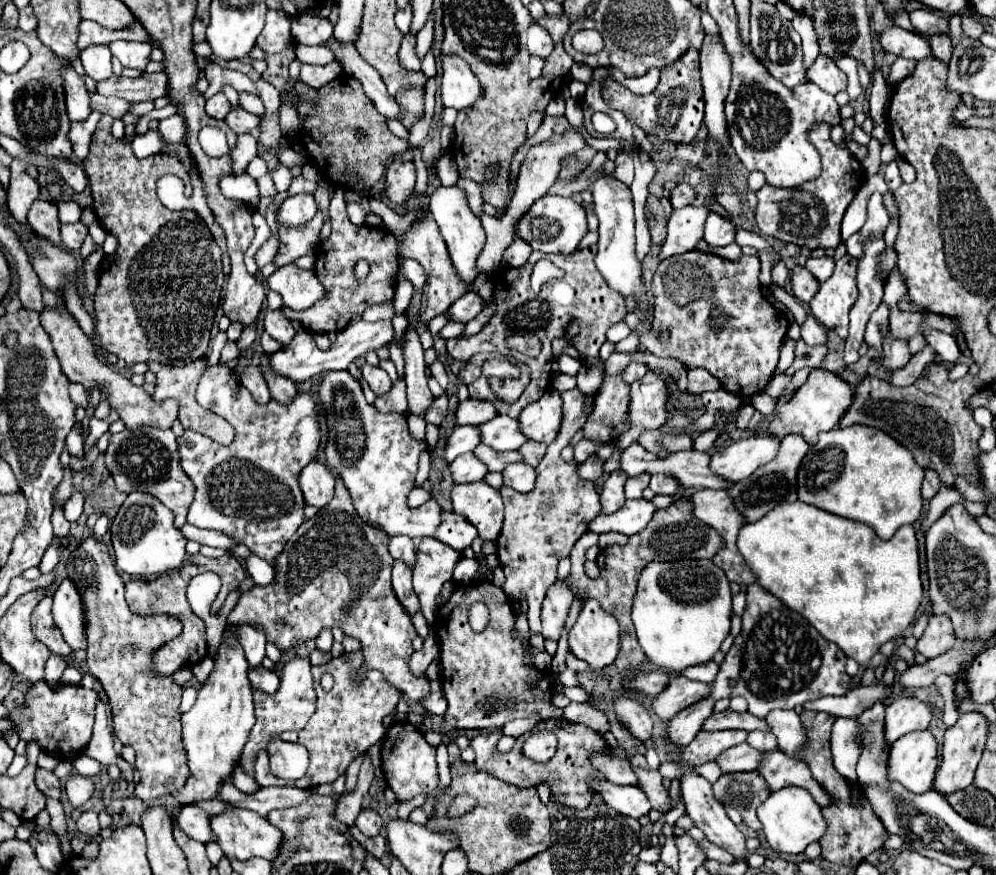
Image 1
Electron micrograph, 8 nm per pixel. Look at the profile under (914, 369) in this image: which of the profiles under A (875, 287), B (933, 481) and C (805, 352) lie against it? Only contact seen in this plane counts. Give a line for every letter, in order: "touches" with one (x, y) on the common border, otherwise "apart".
A: apart
B: apart
C: apart

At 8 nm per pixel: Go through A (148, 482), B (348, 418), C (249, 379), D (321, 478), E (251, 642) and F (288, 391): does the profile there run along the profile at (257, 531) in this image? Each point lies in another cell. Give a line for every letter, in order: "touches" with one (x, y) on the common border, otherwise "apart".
A: touches (188, 477)
B: touches (320, 405)
C: touches (252, 394)
D: touches (299, 483)
E: apart
F: touches (287, 403)

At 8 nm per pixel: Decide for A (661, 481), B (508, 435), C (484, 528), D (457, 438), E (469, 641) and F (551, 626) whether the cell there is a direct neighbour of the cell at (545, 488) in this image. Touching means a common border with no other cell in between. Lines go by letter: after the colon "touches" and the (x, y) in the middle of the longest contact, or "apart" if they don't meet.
A: apart
B: apart
C: touches (503, 514)
D: apart
E: touches (506, 595)
F: touches (541, 606)

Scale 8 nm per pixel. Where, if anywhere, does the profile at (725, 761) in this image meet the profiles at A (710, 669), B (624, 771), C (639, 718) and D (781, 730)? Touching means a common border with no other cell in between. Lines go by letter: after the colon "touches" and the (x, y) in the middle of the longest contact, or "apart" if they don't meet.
A: apart
B: apart
C: apart
D: apart

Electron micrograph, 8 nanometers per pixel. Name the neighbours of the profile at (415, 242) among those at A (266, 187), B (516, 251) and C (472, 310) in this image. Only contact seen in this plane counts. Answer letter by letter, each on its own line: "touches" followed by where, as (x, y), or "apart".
A: apart
B: apart
C: touches (457, 299)

